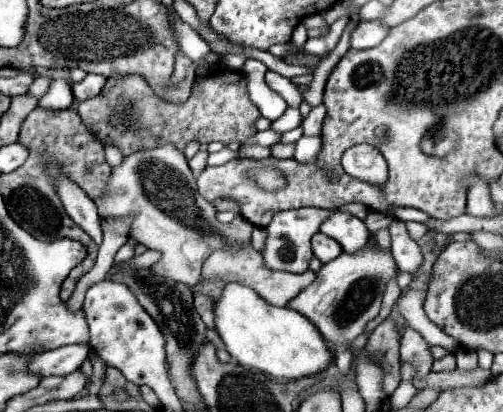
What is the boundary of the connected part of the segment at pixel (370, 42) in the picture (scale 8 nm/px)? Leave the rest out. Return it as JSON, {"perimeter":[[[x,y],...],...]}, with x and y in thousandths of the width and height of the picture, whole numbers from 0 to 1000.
{"perimeter":[[[716,51],[700,80],[696,119],[736,119],[748,114],[771,80],[771,66],[759,66],[751,51]]]}

